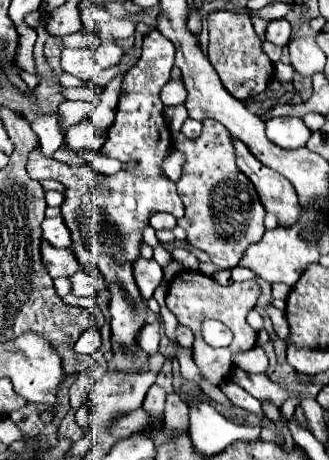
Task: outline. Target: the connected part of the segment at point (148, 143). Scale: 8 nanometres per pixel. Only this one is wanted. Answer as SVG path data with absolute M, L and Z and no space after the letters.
M153 30L143 38L143 54L135 68L123 76L125 92L119 98L117 116L109 128L107 142L99 150L103 156L117 158L119 162L135 162L133 170L119 170L113 176L95 174L89 162L69 166L43 154L41 146L29 152L27 172L33 180L53 178L65 184L65 200L61 204L63 220L71 232L73 254L85 266L85 250L91 252L91 264L99 268L105 278L105 286L111 294L111 330L113 342L121 344L129 354L127 360L135 360L137 334L147 324L147 304L135 284L133 264L139 258L143 230L149 226L149 218L155 212L171 212L175 218L185 214L183 202L177 194L175 182L169 180L161 164L171 156L171 132L163 116L163 102L159 100L161 88L171 80L171 68L175 60L175 46L161 32Z

